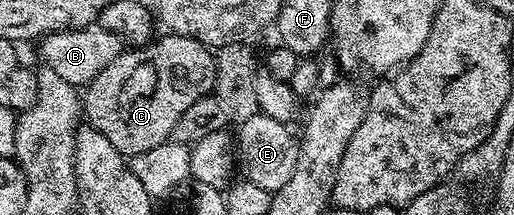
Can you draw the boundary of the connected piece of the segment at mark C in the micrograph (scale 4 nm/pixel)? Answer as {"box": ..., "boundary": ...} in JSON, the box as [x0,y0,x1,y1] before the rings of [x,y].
{"box":[83,34,215,158],"boundary":[[[165,34],[162,40],[157,38],[144,46],[137,46],[132,50],[123,50],[115,58],[115,62],[111,62],[111,66],[106,66],[104,70],[99,70],[97,77],[90,84],[84,85],[83,116],[87,121],[88,127],[99,130],[99,134],[103,134],[103,138],[107,138],[107,142],[111,142],[111,146],[115,146],[115,150],[119,150],[122,156],[126,158],[147,154],[147,150],[155,150],[155,146],[170,143],[173,131],[175,130],[175,122],[179,122],[179,118],[183,118],[183,114],[186,113],[193,103],[199,102],[199,98],[212,93],[215,86],[215,62],[213,58],[214,53],[206,48],[204,44],[200,44],[195,38],[187,38],[186,36],[178,36],[176,34]]]}

